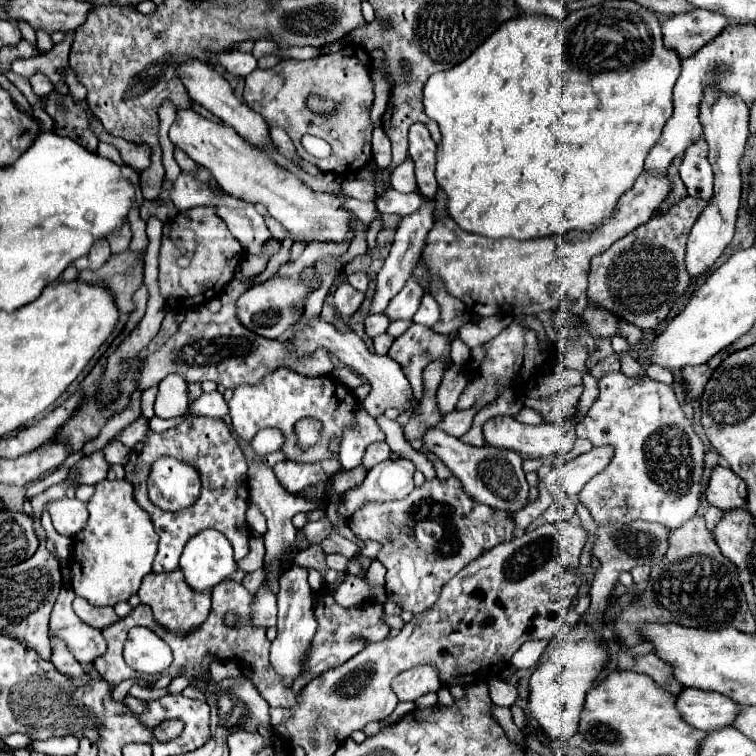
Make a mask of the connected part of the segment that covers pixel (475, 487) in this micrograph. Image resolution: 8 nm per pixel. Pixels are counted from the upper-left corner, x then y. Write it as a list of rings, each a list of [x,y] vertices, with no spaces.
[[[429,428],[423,434],[423,444],[445,462],[445,466],[451,470],[451,474],[461,482],[465,494],[473,498],[475,502],[481,502],[489,508],[515,514],[529,502],[529,484],[525,480],[525,472],[521,468],[521,456],[513,450],[495,448],[495,446],[469,446],[463,444],[459,438],[453,438],[445,434],[443,430]]]

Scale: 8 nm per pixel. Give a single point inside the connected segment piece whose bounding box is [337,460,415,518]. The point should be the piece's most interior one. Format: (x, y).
(393, 479)

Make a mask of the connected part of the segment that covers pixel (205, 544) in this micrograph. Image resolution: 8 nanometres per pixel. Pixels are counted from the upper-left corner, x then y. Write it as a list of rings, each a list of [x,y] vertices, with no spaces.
[[[203,530],[185,544],[179,568],[195,590],[213,590],[225,576],[237,570],[229,540],[215,530]]]

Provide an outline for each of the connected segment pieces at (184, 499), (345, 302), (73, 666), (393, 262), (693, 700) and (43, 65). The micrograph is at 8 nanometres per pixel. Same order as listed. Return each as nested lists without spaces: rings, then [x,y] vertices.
[[[159,458],[147,478],[147,490],[153,504],[161,510],[177,512],[191,506],[201,492],[199,472],[177,458]]]
[[[341,282],[335,288],[333,304],[335,304],[335,310],[339,316],[343,316],[343,318],[353,316],[355,310],[361,306],[361,302],[363,302],[363,294],[359,290],[355,290],[349,282]]]
[[[55,638],[53,640],[53,654],[51,654],[51,662],[53,666],[63,672],[65,676],[83,676],[85,674],[85,668],[75,660],[75,656],[71,654],[69,646],[61,640],[61,638]]]
[[[425,198],[425,202],[419,206],[419,210],[415,210],[413,214],[401,218],[399,222],[399,228],[397,228],[397,234],[395,234],[395,242],[393,242],[393,248],[381,268],[381,272],[377,274],[377,288],[375,288],[375,296],[373,296],[373,302],[371,302],[371,308],[369,308],[369,314],[379,314],[387,308],[389,300],[405,286],[405,282],[409,280],[411,276],[411,268],[415,266],[415,260],[421,256],[423,252],[423,240],[427,236],[427,232],[431,230],[431,224],[435,220],[435,200],[431,198]]]
[[[685,688],[677,696],[677,710],[691,726],[711,732],[733,726],[741,706],[721,694]]]
[[[67,32],[65,40],[55,44],[47,56],[41,54],[41,56],[33,56],[27,60],[15,60],[11,64],[11,70],[25,78],[29,78],[35,72],[43,72],[43,74],[47,74],[47,78],[51,82],[59,82],[59,80],[63,80],[61,72],[63,72],[63,68],[67,68],[67,62],[69,62],[71,44],[73,44],[73,32]]]

